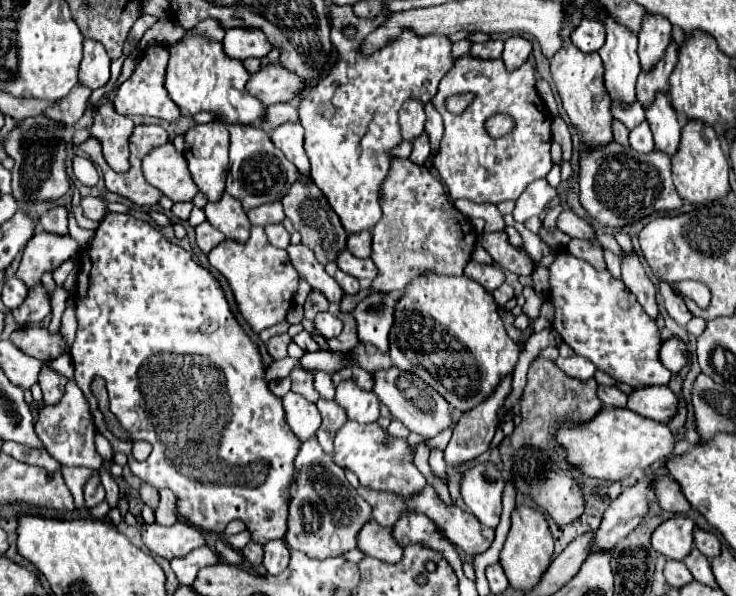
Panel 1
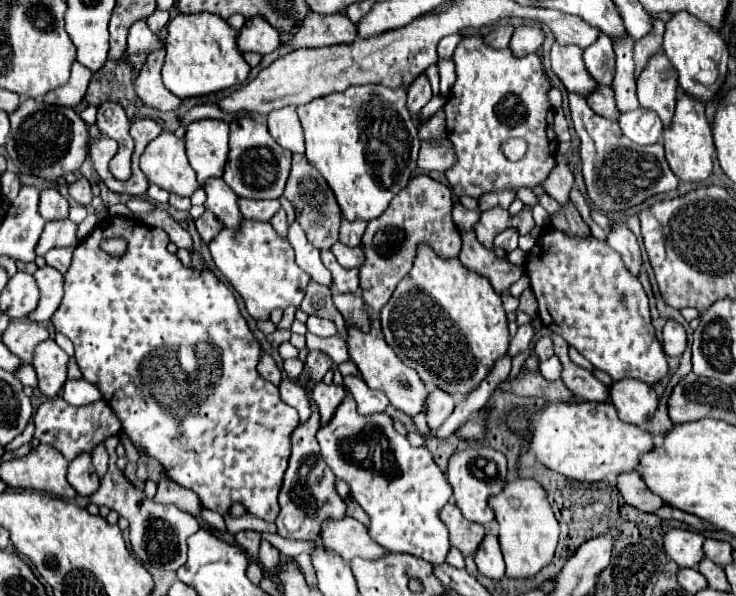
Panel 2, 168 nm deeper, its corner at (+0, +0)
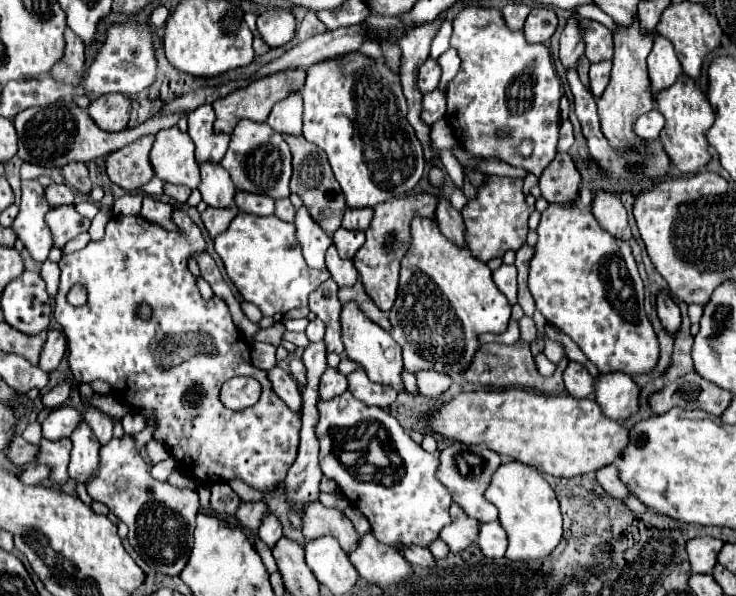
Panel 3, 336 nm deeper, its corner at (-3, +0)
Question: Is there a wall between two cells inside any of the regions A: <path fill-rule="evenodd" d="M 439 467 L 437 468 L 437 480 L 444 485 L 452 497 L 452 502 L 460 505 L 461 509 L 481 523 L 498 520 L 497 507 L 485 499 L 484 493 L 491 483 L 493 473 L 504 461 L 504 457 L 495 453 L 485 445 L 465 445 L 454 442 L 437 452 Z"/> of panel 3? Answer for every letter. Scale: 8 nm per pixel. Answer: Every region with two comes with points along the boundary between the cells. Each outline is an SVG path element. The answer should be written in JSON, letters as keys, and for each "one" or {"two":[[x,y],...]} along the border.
{"A":"one"}

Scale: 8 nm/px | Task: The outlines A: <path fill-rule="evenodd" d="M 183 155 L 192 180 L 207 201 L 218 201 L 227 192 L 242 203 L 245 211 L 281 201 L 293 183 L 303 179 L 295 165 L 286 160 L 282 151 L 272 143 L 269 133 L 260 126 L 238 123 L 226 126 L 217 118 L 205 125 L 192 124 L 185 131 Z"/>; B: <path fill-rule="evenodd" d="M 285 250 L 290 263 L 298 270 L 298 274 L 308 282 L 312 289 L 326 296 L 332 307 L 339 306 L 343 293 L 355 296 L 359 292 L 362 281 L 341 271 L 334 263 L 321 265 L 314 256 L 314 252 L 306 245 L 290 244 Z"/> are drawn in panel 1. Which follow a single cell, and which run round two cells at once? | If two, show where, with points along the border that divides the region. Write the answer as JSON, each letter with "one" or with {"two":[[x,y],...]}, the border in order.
{"A":{"two":[[227,126],[229,142],[228,167],[224,184],[225,191]]},"B":{"two":[[325,266],[324,269],[337,282],[343,292]]}}

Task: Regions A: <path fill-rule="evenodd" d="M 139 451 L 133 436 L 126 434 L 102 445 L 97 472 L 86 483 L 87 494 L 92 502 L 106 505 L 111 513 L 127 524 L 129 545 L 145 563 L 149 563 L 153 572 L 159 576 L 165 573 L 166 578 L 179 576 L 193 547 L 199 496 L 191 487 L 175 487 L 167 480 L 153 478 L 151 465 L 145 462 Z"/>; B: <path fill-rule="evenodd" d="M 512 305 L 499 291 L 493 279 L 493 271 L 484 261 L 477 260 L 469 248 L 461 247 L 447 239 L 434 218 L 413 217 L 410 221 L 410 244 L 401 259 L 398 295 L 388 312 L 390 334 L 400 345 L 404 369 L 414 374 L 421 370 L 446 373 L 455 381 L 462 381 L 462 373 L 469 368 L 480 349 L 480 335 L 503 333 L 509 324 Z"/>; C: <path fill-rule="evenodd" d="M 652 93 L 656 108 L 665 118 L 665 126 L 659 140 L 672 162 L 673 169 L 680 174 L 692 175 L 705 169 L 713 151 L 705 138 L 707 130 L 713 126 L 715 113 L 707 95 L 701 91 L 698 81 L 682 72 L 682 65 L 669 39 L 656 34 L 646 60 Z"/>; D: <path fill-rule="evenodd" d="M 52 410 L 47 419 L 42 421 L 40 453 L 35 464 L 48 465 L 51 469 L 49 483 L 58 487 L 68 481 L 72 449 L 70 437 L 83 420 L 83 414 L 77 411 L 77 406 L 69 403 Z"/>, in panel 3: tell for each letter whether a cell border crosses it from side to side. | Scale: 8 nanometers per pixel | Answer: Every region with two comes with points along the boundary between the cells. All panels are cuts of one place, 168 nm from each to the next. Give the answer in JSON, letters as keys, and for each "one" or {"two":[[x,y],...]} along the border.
{"A":"one","B":"one","C":{"two":[[681,71],[680,75],[669,86],[661,89],[654,96]]},"D":{"two":[[42,438],[45,437],[51,440],[64,437],[69,438]]}}

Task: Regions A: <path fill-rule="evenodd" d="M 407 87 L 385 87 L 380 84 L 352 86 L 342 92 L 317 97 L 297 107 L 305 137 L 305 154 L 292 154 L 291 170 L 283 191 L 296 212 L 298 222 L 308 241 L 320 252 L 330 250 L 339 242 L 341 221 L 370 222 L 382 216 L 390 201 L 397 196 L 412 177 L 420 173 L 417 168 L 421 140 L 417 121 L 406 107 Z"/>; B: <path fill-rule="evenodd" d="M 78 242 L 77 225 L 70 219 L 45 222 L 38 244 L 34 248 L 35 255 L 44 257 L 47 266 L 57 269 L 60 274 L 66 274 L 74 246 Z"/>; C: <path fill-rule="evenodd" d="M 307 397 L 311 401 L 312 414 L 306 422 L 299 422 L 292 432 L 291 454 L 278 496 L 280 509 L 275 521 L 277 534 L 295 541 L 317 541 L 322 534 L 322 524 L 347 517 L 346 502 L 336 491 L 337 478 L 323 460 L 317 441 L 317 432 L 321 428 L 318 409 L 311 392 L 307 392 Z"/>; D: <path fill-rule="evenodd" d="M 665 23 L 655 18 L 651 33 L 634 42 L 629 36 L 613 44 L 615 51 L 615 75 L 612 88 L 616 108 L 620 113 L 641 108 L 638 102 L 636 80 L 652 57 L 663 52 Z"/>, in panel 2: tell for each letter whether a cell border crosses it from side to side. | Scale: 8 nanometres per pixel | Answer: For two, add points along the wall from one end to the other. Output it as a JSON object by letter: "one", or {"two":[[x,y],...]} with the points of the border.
{"A":{"two":[[305,154],[305,158],[333,192],[343,218]]},"B":{"two":[[73,247],[52,248],[44,257]]},"C":"one","D":{"two":[[635,42],[632,48],[633,77],[635,80]]}}

